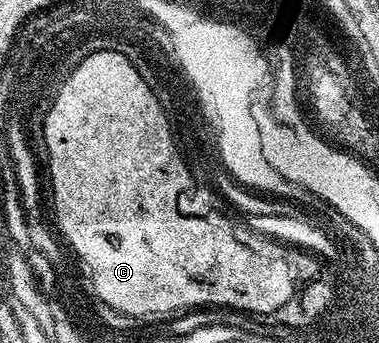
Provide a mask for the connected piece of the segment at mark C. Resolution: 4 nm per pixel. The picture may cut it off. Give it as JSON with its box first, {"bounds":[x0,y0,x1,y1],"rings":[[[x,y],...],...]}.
{"bounds":[42,49,290,317],"rings":[[[101,49],[84,56],[69,75],[64,78],[56,99],[49,105],[42,122],[44,129],[44,147],[48,150],[48,175],[52,178],[52,199],[56,202],[56,223],[64,234],[63,242],[75,253],[84,255],[86,270],[93,283],[93,293],[99,302],[104,303],[117,313],[131,315],[164,315],[183,312],[185,309],[198,307],[234,307],[247,311],[257,317],[265,317],[271,311],[280,311],[290,293],[290,279],[276,265],[258,261],[246,250],[239,248],[223,229],[203,227],[191,220],[190,217],[178,217],[174,210],[174,196],[182,190],[183,166],[185,156],[178,150],[174,142],[174,131],[168,125],[168,119],[163,113],[163,107],[150,89],[150,85],[139,75],[138,69],[127,60],[118,49]]]}

